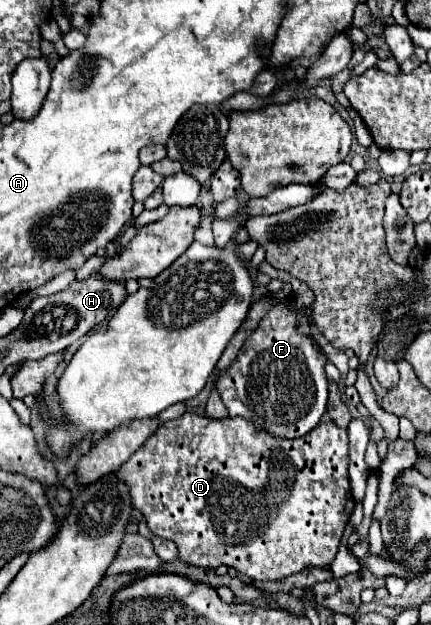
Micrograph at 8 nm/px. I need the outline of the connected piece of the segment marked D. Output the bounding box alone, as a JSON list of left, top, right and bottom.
[75,413,355,581]

